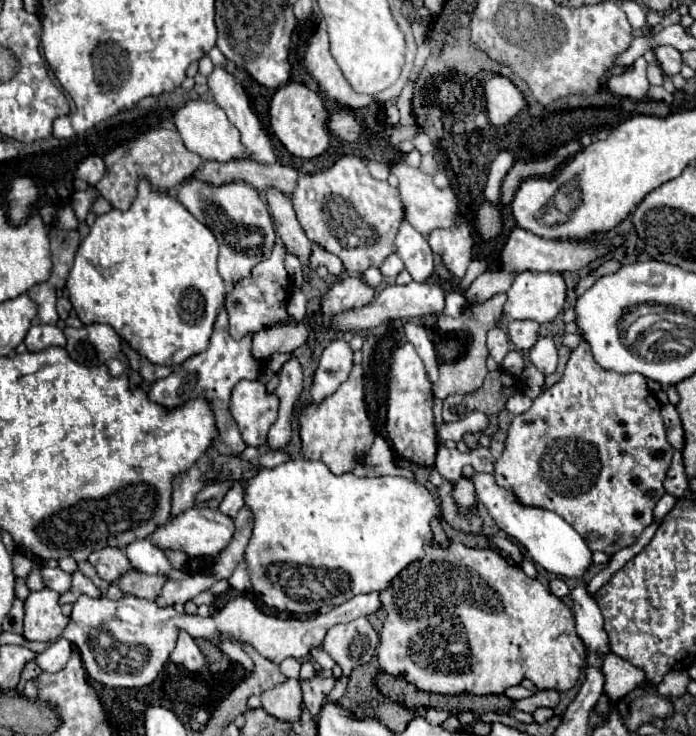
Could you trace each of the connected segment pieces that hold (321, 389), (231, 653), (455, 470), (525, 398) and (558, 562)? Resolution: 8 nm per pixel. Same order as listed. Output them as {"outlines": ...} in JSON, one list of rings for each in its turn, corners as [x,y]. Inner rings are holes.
{"outlines":[[[[335,339],[325,345],[319,367],[315,369],[311,397],[319,403],[323,397],[331,395],[351,373],[353,351],[345,339]]],[[[215,641],[215,643],[217,643],[217,647],[219,647],[229,659],[233,659],[237,665],[243,667],[245,677],[249,677],[249,675],[253,673],[255,663],[253,663],[253,659],[251,659],[239,645],[235,645],[235,643],[221,643],[221,641]]],[[[441,445],[441,447],[438,447],[435,459],[436,470],[443,479],[455,483],[463,475],[461,469],[465,465],[471,465],[471,459],[487,459],[487,463],[489,463],[491,455],[473,455],[473,453],[471,455],[463,455],[457,449],[447,449],[447,447]],[[441,467],[443,467],[443,471],[441,471]]],[[[511,395],[509,399],[507,399],[507,409],[513,413],[513,415],[521,415],[521,413],[525,413],[529,407],[531,407],[531,399],[529,399],[529,395]]],[[[477,473],[475,475],[475,489],[477,489],[477,499],[485,503],[489,515],[493,521],[511,537],[515,537],[527,551],[527,555],[539,563],[543,569],[557,577],[567,577],[567,579],[579,579],[583,573],[593,565],[593,553],[587,549],[587,543],[579,533],[565,523],[559,515],[537,509],[537,507],[523,507],[517,503],[515,495],[507,489],[497,487],[493,475],[489,473]]]]}

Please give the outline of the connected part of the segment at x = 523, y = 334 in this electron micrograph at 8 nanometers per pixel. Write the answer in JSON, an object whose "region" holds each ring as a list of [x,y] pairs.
{"region":[[[509,321],[507,327],[509,327],[509,339],[519,351],[529,351],[539,337],[539,323],[535,321]]]}

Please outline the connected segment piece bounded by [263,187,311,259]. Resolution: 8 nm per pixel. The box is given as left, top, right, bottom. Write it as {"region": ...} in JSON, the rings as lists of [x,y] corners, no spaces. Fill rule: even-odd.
{"region":[[[265,187],[263,193],[269,205],[269,213],[275,221],[275,233],[281,237],[283,245],[291,253],[295,253],[301,259],[307,259],[311,253],[311,241],[307,239],[307,235],[303,233],[303,227],[297,221],[291,199],[275,187]]]}

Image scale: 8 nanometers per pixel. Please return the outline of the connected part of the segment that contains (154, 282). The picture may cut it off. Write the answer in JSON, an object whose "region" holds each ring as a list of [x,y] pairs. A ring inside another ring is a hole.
{"region":[[[143,179],[135,203],[125,213],[113,209],[99,215],[89,229],[89,235],[81,241],[73,269],[67,277],[69,299],[83,325],[107,323],[149,363],[169,367],[181,365],[207,349],[213,323],[223,309],[227,289],[217,271],[217,249],[215,235],[203,223],[199,223],[177,199],[153,191]]]}

